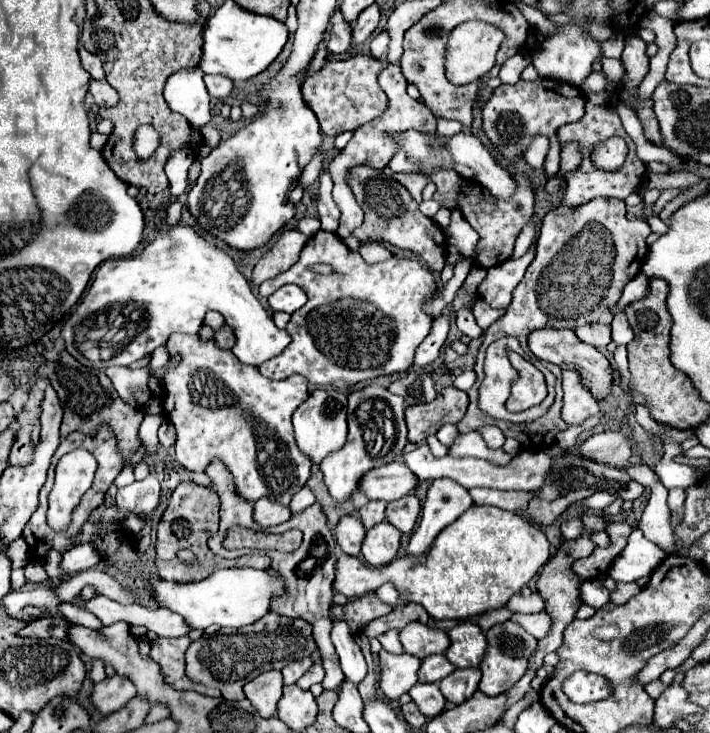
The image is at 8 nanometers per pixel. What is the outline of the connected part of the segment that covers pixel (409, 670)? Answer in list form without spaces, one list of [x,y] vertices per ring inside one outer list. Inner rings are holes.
[[[379,653],[379,687],[389,701],[397,701],[417,683],[417,671],[421,661],[407,653],[391,655]]]

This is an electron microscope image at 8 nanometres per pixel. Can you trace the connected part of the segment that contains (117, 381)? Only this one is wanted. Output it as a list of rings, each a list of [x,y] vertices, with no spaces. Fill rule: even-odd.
[[[107,367],[105,375],[113,381],[115,391],[119,393],[119,397],[131,405],[141,409],[149,399],[151,399],[151,391],[149,391],[149,379],[151,379],[151,369],[143,367],[143,369],[129,369],[129,367]]]

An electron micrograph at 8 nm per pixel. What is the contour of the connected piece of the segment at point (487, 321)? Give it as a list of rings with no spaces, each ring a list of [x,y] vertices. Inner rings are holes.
[[[479,299],[476,301],[475,305],[472,308],[472,313],[475,315],[475,319],[477,319],[477,325],[481,327],[481,329],[487,329],[491,323],[495,323],[505,311],[503,309],[493,309],[493,307],[485,307],[487,303],[483,301],[483,299]],[[501,313],[501,315],[499,315]]]

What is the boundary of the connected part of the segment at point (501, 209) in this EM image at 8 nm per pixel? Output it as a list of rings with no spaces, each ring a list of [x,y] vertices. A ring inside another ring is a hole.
[[[449,169],[435,171],[431,175],[431,181],[437,185],[437,191],[435,191],[433,199],[441,207],[459,209],[463,213],[463,217],[469,221],[469,225],[481,235],[481,239],[479,239],[479,243],[475,247],[475,265],[489,269],[489,267],[495,267],[495,265],[507,261],[511,257],[511,253],[513,253],[513,245],[515,245],[515,239],[519,235],[519,229],[533,215],[535,195],[533,195],[531,183],[523,175],[515,175],[517,191],[513,193],[511,199],[503,201],[503,199],[493,197],[483,185],[479,185],[475,181],[469,181],[469,179],[461,177],[455,171],[449,171]]]

